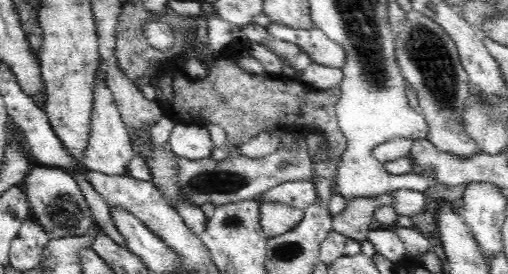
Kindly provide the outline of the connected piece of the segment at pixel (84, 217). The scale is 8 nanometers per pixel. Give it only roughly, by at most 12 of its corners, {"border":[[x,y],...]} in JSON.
{"border":[[36,166],[22,183],[52,238],[96,225],[76,180]]}

